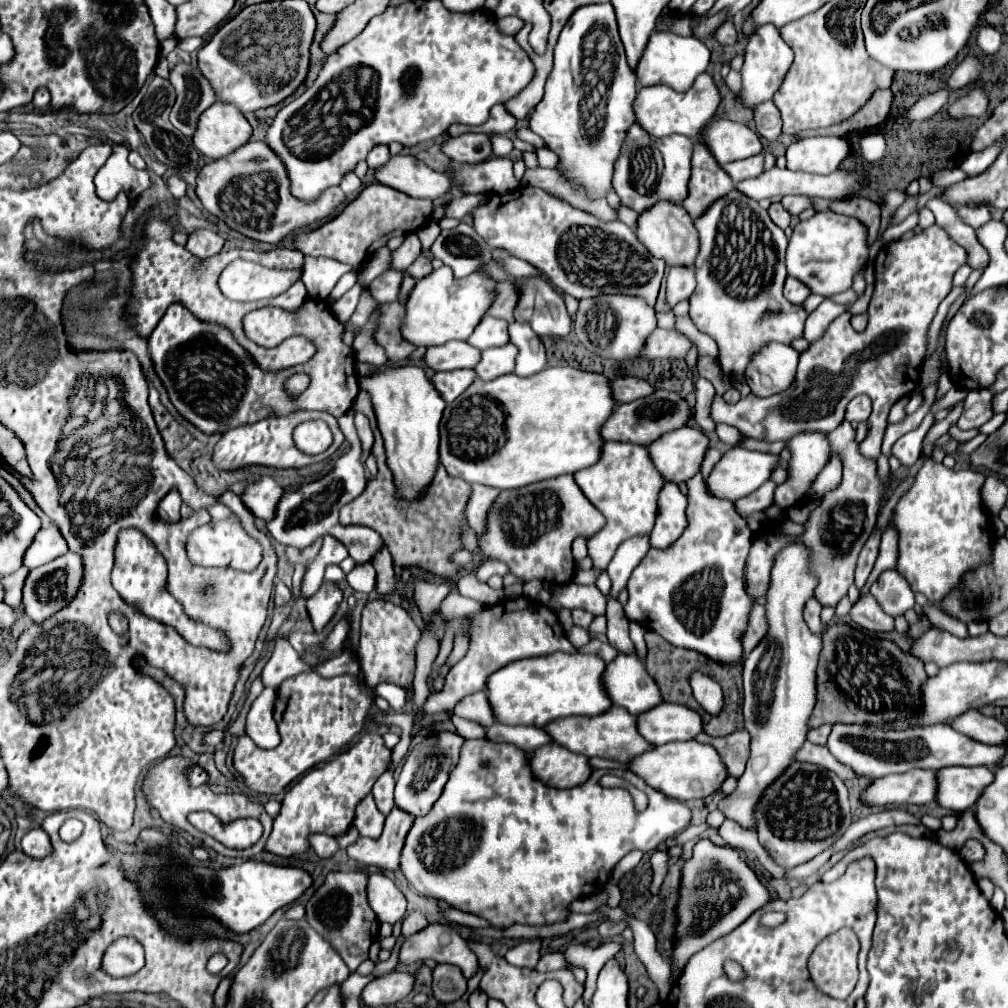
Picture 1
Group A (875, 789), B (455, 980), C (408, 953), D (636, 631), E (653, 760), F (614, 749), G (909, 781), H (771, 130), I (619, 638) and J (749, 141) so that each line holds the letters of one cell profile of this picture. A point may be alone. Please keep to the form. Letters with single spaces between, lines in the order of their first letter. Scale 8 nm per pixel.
A G
B
C
D
E
F
H
I
J

